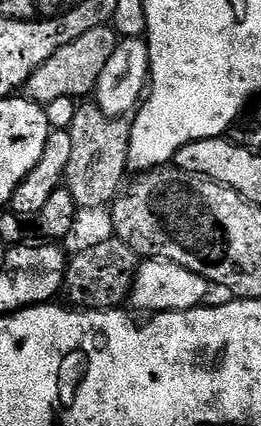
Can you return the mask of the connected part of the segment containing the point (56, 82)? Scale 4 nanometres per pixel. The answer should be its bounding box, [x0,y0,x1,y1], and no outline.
[24,26,119,106]

